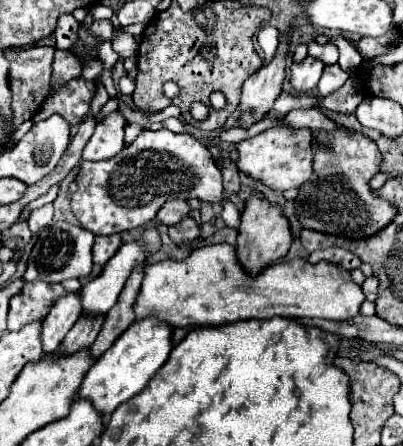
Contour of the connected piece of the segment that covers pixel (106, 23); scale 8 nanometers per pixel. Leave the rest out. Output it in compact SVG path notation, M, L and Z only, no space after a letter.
M96 20L92 24L92 36L96 40L108 40L108 38L112 38L112 30L114 30L112 20Z

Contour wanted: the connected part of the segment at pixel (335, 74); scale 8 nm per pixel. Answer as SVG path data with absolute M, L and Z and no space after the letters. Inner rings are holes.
M330 64L330 66L324 66L324 74L318 82L318 94L320 96L326 96L326 94L332 94L334 90L338 90L340 86L344 86L344 82L350 78L348 72L344 72L338 64Z

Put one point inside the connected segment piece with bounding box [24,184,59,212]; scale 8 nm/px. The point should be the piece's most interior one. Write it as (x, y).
(52, 193)

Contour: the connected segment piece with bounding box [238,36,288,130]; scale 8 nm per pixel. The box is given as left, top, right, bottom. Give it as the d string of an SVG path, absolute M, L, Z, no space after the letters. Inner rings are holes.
M288 36L280 38L280 46L272 58L272 62L264 64L258 72L254 72L242 86L240 96L240 118L238 126L248 130L252 124L260 122L268 116L274 100L278 98L284 82L284 54L288 50Z

